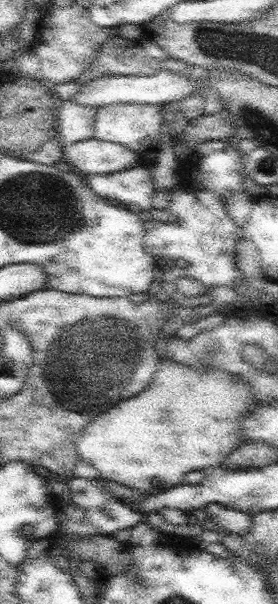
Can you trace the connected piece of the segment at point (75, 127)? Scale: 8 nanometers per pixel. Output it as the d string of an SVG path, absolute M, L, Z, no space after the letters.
M73 101L59 104L57 131L58 137L61 137L61 145L69 147L74 143L91 139L94 136L97 112L95 106Z

